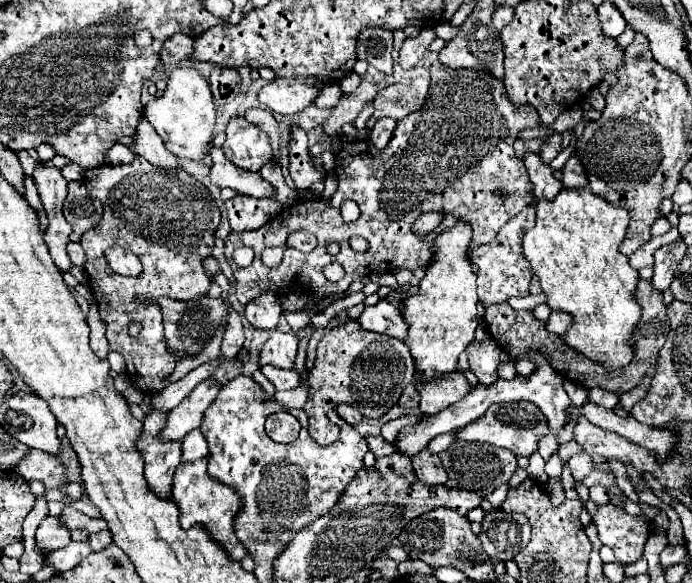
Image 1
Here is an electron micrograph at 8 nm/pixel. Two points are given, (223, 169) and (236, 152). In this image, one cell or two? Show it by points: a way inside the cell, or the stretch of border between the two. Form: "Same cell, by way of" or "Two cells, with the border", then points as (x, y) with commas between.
Two cells, with the border (222, 148), (225, 156), (235, 166), (249, 172), (259, 173)

